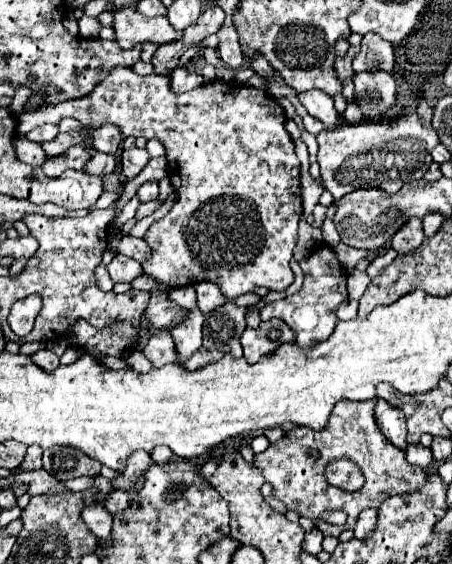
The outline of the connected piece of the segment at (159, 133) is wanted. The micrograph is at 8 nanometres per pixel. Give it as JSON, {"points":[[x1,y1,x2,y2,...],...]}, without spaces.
{"points":[[118,66,88,96,24,112,18,118,18,132,28,134,40,124,58,124,66,116,92,128,114,124,124,136,158,138,166,148,168,176,176,192,176,202,170,212,156,220,144,234,152,248,152,260,142,264,144,274,166,288,182,288,208,280,218,284,226,298,236,298,260,286,286,290,294,282,290,260,302,216,300,160,296,158,294,142,284,126,284,108,266,90,256,90,236,80,214,80,190,92,176,94,170,86,170,74,140,76,132,72,132,68]]}

